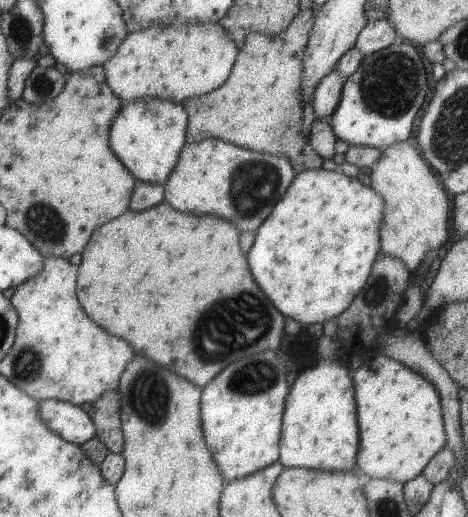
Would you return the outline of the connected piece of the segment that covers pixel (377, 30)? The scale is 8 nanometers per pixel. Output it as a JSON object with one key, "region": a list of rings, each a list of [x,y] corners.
{"region":[[[385,19],[367,21],[356,36],[354,47],[363,55],[370,55],[393,44],[396,38],[391,23],[388,24]]]}

